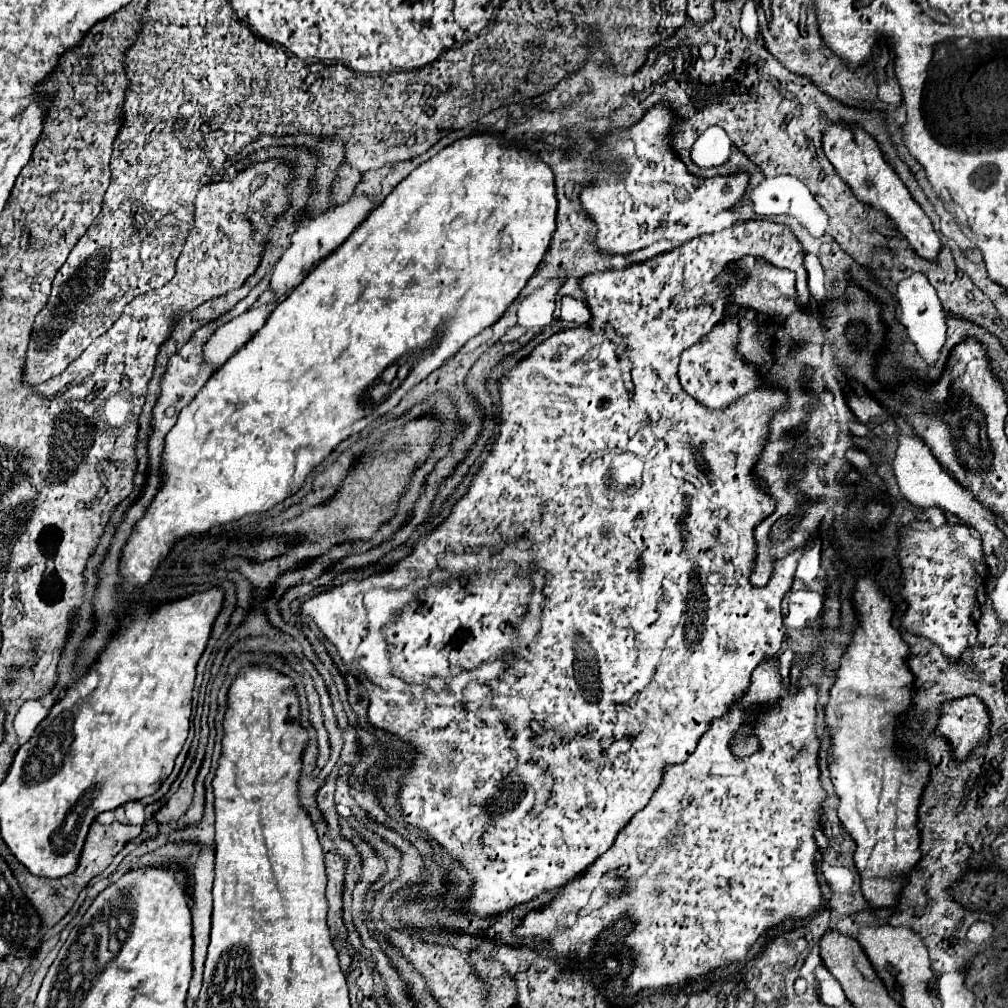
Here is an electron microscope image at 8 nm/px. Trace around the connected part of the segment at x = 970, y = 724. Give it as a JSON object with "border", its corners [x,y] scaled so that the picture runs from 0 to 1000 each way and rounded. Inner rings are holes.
{"border":[[[956,690],[935,696],[929,726],[940,736],[944,752],[954,756],[966,742],[980,736],[982,720],[978,698],[970,690]]]}

